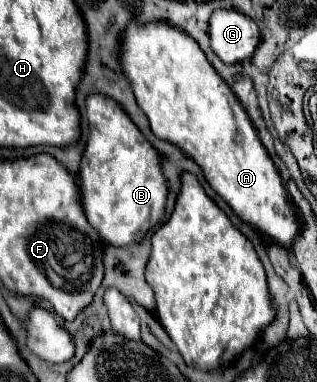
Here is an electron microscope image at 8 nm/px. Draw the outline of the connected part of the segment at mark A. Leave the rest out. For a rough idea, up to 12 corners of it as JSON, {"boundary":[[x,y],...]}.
{"boundary":[[170,24],[120,62],[152,132],[276,244],[294,202],[230,86]]}

